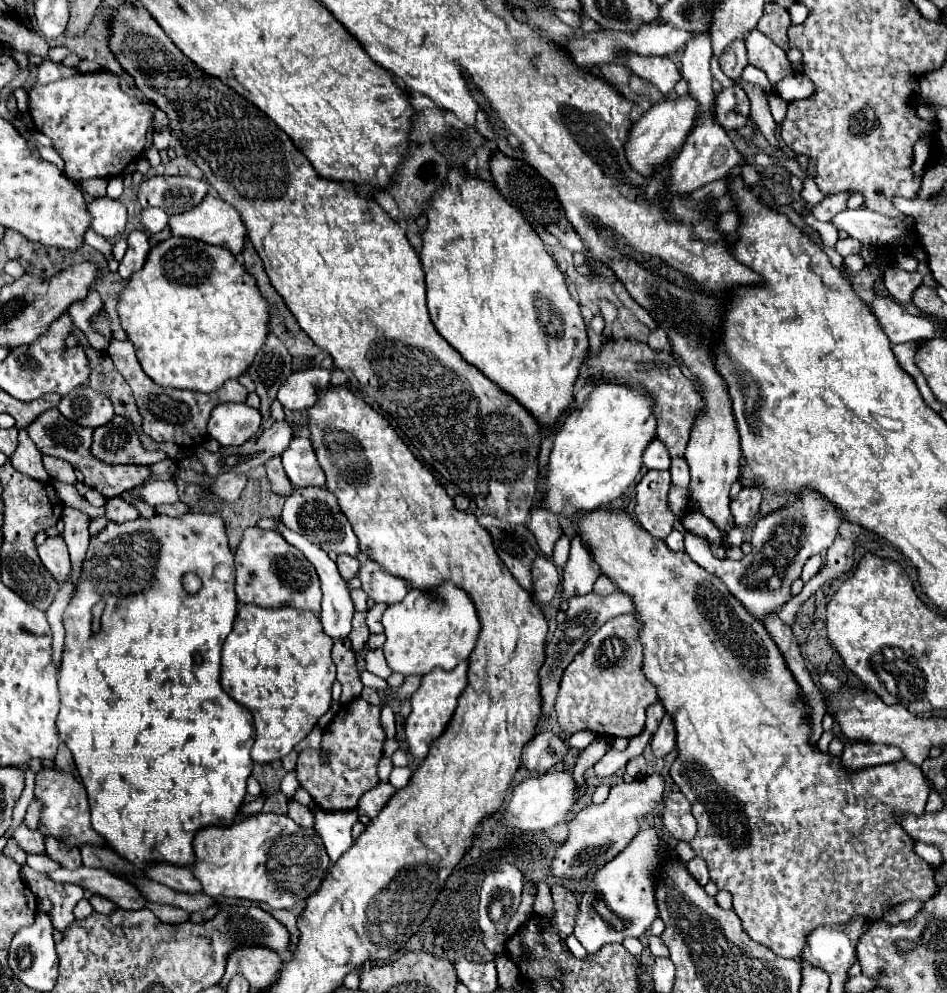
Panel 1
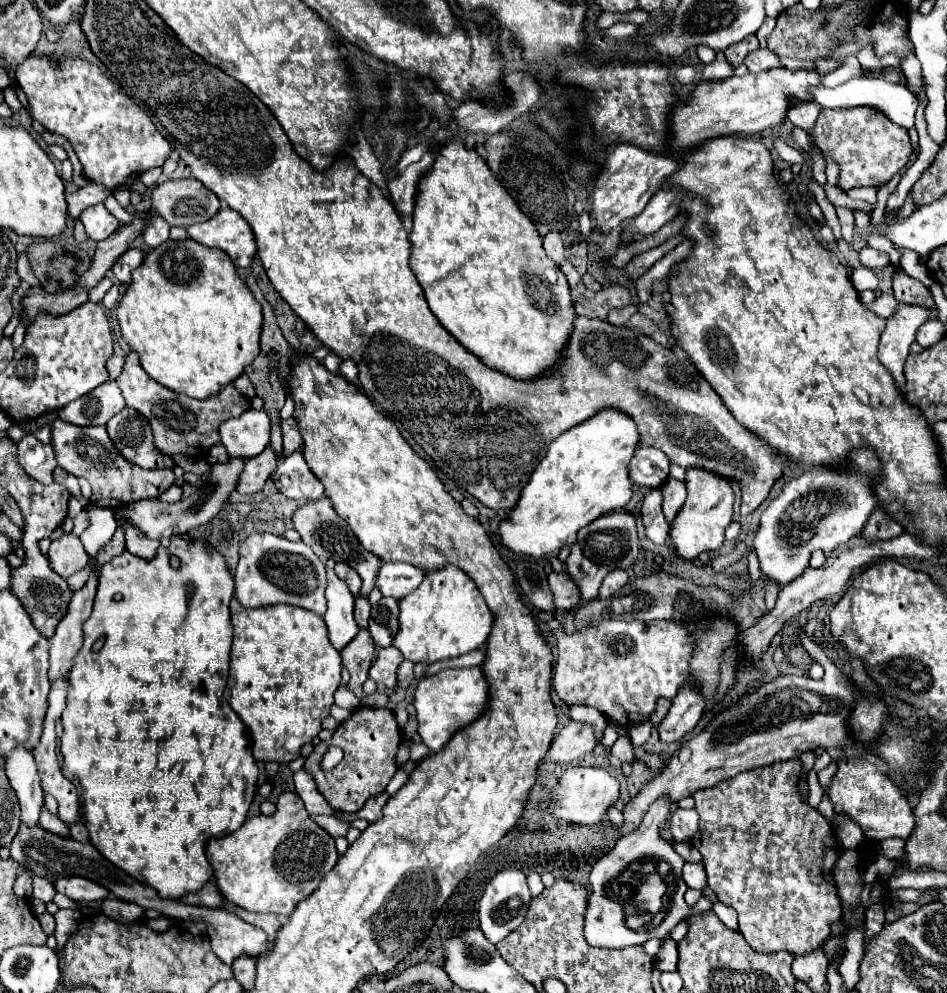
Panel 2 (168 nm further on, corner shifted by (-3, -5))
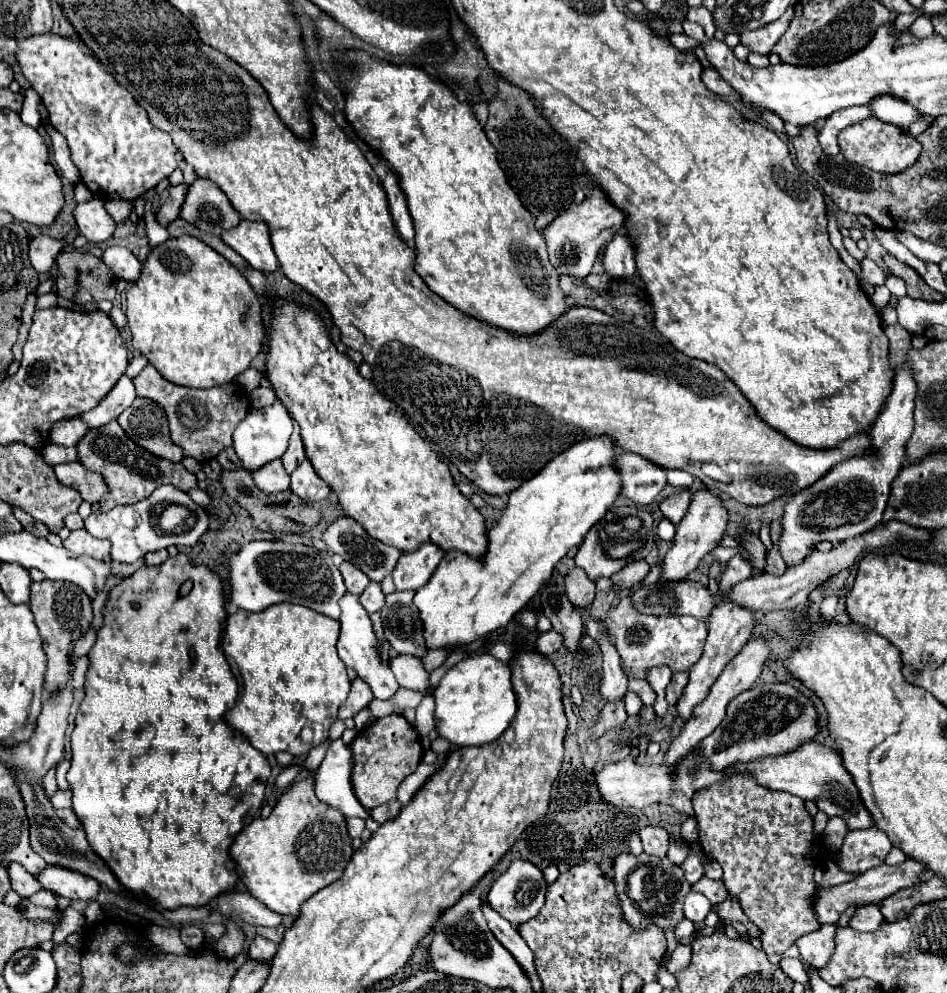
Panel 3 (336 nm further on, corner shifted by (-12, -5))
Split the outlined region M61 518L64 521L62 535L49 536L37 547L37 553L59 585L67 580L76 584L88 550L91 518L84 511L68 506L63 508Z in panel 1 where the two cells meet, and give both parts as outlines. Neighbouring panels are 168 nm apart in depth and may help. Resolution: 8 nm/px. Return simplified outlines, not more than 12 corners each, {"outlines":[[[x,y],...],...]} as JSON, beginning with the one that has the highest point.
{"outlines":[[[68,506],[61,518],[61,538],[71,559],[70,581],[76,584],[88,550],[91,518]],[[61,535],[48,537],[37,553],[59,583],[70,580],[71,559]]]}

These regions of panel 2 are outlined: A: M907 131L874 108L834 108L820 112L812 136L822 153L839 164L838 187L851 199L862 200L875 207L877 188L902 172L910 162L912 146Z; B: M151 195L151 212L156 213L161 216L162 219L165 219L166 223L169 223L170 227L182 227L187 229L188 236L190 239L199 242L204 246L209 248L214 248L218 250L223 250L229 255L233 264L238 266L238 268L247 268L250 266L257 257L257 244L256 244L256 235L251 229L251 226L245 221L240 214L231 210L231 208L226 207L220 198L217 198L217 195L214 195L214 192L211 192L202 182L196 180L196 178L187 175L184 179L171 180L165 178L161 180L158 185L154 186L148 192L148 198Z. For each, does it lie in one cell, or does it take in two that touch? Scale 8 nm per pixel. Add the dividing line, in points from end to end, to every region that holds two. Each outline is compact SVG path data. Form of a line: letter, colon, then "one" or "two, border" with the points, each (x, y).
A: two, border (877, 187), (860, 185), (850, 187), (846, 191)
B: two, border (224, 205), (215, 215), (202, 222), (194, 223), (187, 229)

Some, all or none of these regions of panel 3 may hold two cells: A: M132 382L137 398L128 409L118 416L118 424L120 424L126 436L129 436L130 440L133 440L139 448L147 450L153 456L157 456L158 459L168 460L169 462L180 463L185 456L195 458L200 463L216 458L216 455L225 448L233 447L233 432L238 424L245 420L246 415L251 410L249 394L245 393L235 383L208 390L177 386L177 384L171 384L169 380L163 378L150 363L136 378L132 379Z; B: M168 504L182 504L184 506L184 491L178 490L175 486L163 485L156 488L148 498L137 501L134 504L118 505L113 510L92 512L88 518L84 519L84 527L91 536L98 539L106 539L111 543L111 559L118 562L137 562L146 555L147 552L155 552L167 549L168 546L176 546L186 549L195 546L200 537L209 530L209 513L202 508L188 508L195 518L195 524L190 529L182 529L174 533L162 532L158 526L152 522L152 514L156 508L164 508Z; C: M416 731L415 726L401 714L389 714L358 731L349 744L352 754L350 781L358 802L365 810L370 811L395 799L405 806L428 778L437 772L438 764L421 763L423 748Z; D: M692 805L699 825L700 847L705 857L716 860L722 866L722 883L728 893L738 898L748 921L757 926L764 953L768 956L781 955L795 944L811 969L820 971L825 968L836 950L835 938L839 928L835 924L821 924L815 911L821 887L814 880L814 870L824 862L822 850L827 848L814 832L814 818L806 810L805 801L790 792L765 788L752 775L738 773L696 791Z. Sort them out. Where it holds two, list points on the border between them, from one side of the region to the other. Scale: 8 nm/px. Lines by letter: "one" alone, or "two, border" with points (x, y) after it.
A: two, border (137, 397), (150, 399), (165, 413), (169, 438), (182, 450), (184, 456)
B: one
C: two, border (421, 763), (399, 784), (396, 790), (397, 798)
D: two, border (821, 924), (815, 930), (804, 933), (795, 943)

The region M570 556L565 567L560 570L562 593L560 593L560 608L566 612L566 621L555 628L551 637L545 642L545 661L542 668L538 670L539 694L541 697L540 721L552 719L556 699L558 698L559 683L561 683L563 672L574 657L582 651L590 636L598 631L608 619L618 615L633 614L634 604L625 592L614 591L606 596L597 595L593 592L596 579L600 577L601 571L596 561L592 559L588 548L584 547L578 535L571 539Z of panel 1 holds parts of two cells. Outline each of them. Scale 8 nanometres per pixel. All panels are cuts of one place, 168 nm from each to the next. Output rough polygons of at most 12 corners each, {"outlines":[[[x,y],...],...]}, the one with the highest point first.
{"outlines":[[[573,536],[560,570],[559,609],[571,596],[593,592],[601,574],[580,537]],[[625,592],[567,600],[545,642],[540,721],[552,719],[563,672],[608,619],[633,614]]]}

